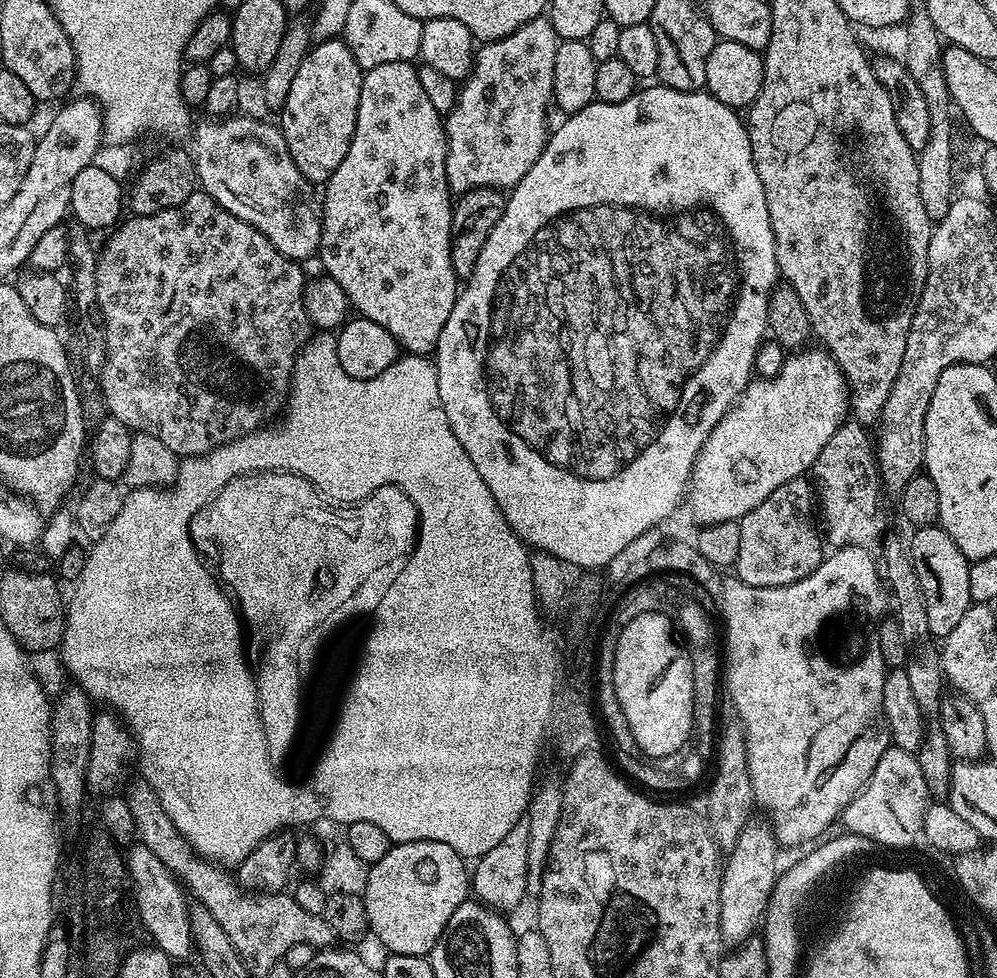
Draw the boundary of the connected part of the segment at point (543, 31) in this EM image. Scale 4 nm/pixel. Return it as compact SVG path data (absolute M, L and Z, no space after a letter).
M547 15L535 16L530 22L526 22L522 26L518 26L518 30L514 30L512 34L506 34L497 40L490 40L481 43L475 49L474 59L471 69L467 76L464 77L459 85L458 91L455 93L452 101L452 107L448 109L444 116L444 133L448 139L448 149L446 150L446 178L448 179L448 189L453 194L461 192L469 192L471 188L498 188L501 190L511 190L516 187L519 180L526 174L526 170L530 170L530 166L534 166L536 159L542 154L545 144L548 143L550 135L550 127L548 128L548 107L553 107L552 87L554 86L554 54L556 53L556 45L558 37L552 21Z

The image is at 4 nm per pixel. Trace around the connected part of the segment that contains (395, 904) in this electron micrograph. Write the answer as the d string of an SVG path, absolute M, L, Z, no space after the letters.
M415 840L405 844L393 843L388 853L368 869L363 892L366 918L371 935L376 935L392 954L428 956L450 922L450 914L470 896L470 868L465 857L459 856L446 842Z

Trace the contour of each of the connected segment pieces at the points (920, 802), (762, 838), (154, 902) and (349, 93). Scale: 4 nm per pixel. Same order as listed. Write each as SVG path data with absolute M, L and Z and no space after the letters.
M889 746L878 758L874 774L862 791L846 806L842 824L847 831L866 838L884 848L908 848L921 839L924 830L924 815L930 803L930 793L922 768L913 753L895 746Z
M748 820L722 864L720 939L728 946L735 946L747 940L761 927L768 899L771 898L778 877L775 870L775 856L778 851L776 835L772 833L771 823L761 820Z
M133 843L127 851L129 851L126 852L127 868L143 931L148 936L152 935L151 943L171 956L173 961L180 962L188 955L193 955L194 945L188 917L190 900L180 881L169 868L162 866L160 859L151 850L146 850L144 844Z
M343 39L321 40L313 43L302 58L302 66L298 66L298 74L290 82L290 92L286 94L286 102L278 109L278 127L285 136L290 156L298 170L313 186L323 185L338 170L342 158L346 158L346 150L350 150L350 138L354 138L354 126L358 118L358 98L362 94L364 72L354 58Z

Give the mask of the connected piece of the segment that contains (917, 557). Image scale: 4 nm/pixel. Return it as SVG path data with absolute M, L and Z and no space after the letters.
M939 526L917 528L911 533L910 547L914 570L918 574L918 586L922 588L922 598L926 604L926 622L930 622L933 637L943 638L958 626L962 614L974 601L970 598L970 561L954 546L954 538Z

